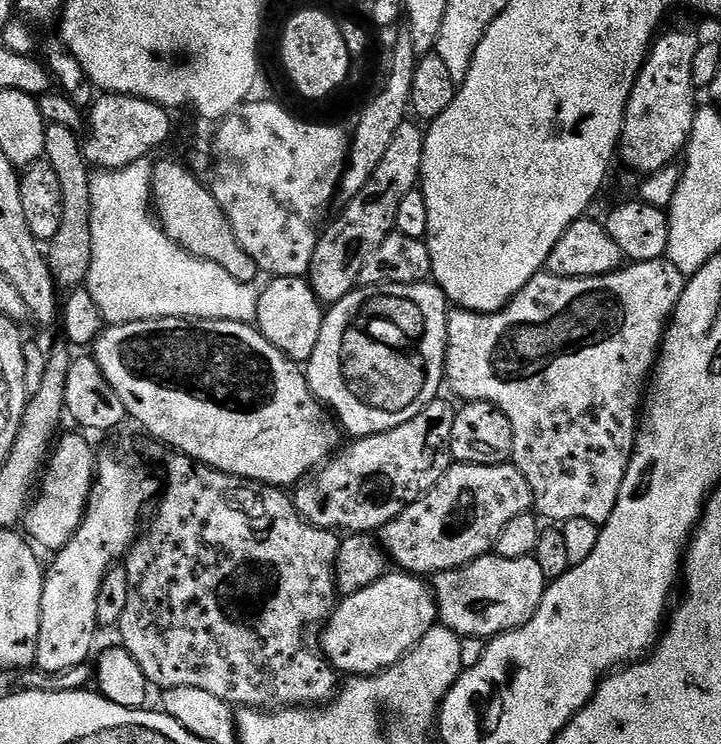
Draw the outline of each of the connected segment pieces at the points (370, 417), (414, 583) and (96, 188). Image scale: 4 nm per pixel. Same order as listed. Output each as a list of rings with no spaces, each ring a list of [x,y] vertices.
[[[352,292],[346,294],[346,298],[342,298],[337,304],[331,305],[325,311],[324,321],[322,322],[322,334],[318,334],[318,346],[314,346],[314,354],[306,361],[306,375],[308,378],[308,387],[312,389],[312,394],[316,397],[317,401],[324,406],[329,404],[336,411],[337,418],[344,423],[345,430],[352,435],[352,438],[363,438],[366,436],[374,436],[377,432],[389,432],[406,422],[410,422],[410,418],[417,416],[424,407],[420,404],[418,406],[408,406],[406,412],[396,414],[396,416],[368,410],[364,406],[358,406],[358,400],[354,400],[350,396],[350,392],[342,384],[340,370],[328,370],[328,362],[336,362],[334,356],[340,350],[340,334],[344,332],[346,322],[348,322],[346,318],[352,316],[352,312],[354,312]]]
[[[392,570],[366,590],[343,597],[323,625],[318,648],[324,659],[337,673],[349,672],[352,678],[379,674],[397,664],[437,623],[436,601],[424,583],[415,574]]]
[[[147,159],[138,160],[125,168],[100,170],[92,176],[92,265],[88,271],[86,289],[100,309],[103,319],[112,326],[129,324],[135,320],[160,320],[164,316],[213,322],[238,320],[241,324],[252,324],[256,319],[258,298],[262,298],[264,293],[264,284],[236,280],[213,260],[192,256],[164,233],[164,229],[149,212],[153,165],[148,163]]]

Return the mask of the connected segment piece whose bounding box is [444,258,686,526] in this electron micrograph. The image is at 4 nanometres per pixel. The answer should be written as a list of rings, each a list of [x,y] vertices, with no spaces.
[[[667,258],[641,260],[629,263],[627,266],[608,272],[605,276],[537,274],[518,295],[512,297],[496,312],[473,312],[456,306],[448,314],[448,356],[444,360],[447,387],[452,387],[461,396],[461,401],[484,400],[487,404],[502,410],[506,418],[510,418],[514,434],[510,463],[512,467],[519,470],[522,478],[526,478],[532,491],[535,511],[548,522],[563,522],[570,518],[590,518],[590,522],[601,526],[605,524],[618,502],[624,475],[632,460],[632,453],[636,451],[636,433],[638,417],[642,412],[642,397],[650,380],[650,373],[657,363],[664,333],[676,311],[676,303],[684,293],[686,277],[678,270],[678,266],[671,264]]]

